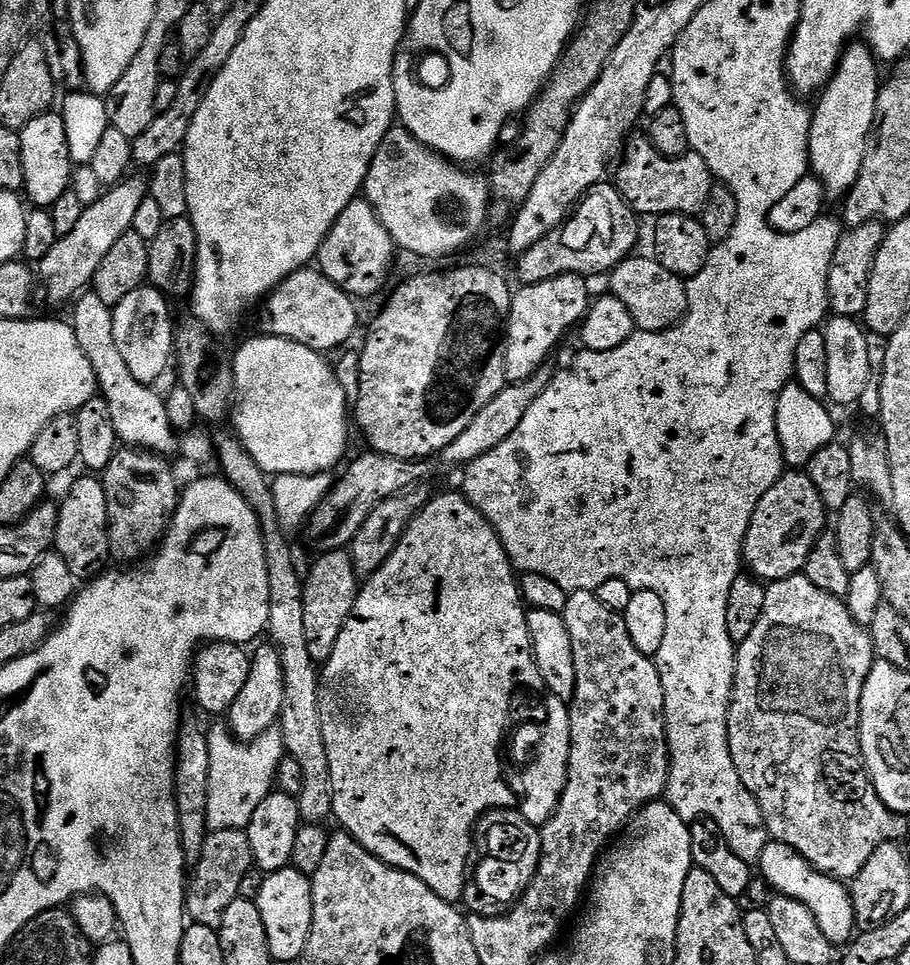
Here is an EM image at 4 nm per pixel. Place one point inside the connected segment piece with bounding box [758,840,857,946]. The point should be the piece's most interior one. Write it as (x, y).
(785, 870)

